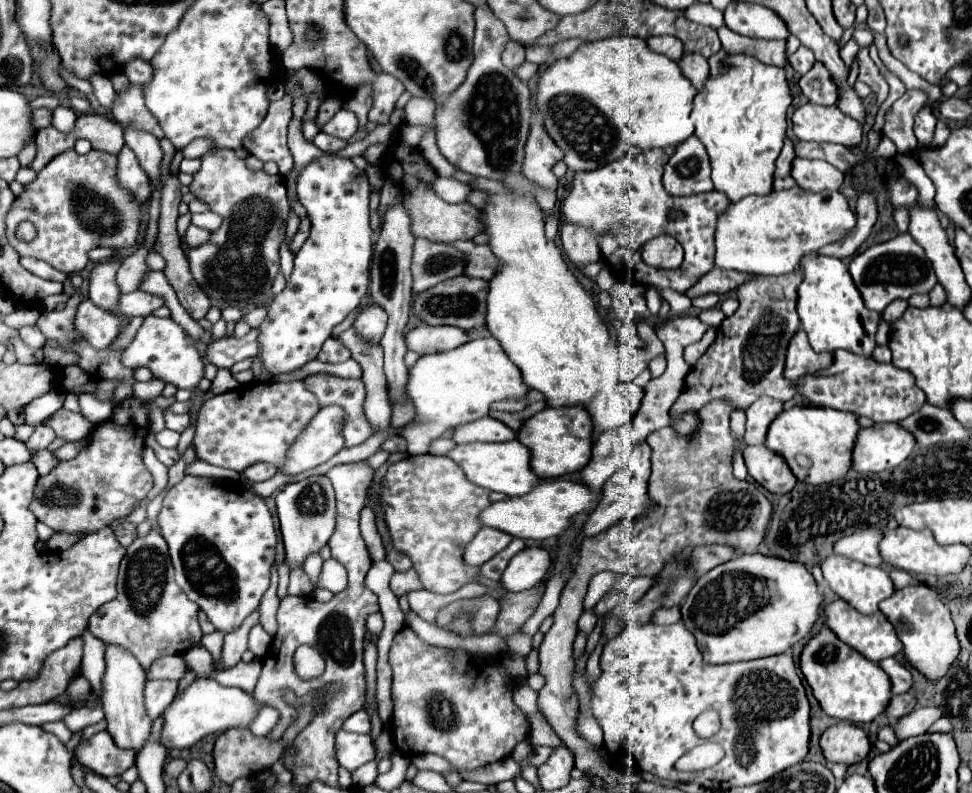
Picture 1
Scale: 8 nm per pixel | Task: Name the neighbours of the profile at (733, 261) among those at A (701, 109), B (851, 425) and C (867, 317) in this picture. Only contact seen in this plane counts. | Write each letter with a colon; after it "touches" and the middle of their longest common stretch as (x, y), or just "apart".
A: touches (752, 194)
B: apart
C: touches (805, 256)

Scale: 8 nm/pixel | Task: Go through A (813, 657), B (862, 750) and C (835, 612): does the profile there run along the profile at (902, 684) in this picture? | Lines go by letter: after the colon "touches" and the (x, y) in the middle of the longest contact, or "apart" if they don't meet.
A: touches (888, 675)
B: apart
C: touches (885, 657)

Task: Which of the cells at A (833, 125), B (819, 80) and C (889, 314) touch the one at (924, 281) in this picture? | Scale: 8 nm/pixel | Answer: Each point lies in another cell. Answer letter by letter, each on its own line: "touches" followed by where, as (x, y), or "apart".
A: apart
B: apart
C: touches (892, 301)

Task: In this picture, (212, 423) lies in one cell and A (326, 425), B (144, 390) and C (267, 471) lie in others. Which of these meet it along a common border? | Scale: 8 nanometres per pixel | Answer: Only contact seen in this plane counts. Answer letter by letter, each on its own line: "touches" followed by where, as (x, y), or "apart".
A: touches (296, 438)
B: apart
C: touches (261, 462)

